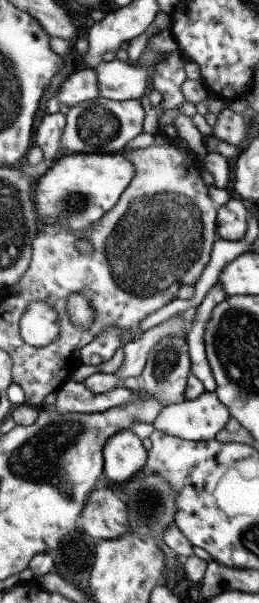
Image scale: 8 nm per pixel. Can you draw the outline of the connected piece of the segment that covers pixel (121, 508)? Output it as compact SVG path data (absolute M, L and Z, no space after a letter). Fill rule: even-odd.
M112 486L90 492L79 515L81 529L92 538L115 539L127 531L126 506L124 506L124 502L120 502L116 498L115 489Z

